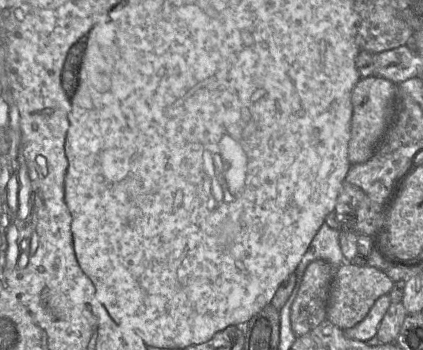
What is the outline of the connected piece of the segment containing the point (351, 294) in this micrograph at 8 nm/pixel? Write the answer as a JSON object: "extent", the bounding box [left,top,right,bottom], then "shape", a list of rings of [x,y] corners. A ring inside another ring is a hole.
{"extent":[326,263,394,330],"shape":[[[343,263],[334,271],[327,301],[326,319],[342,330],[354,327],[366,317],[380,296],[391,291],[393,285],[394,282],[385,271],[368,265]]]}

